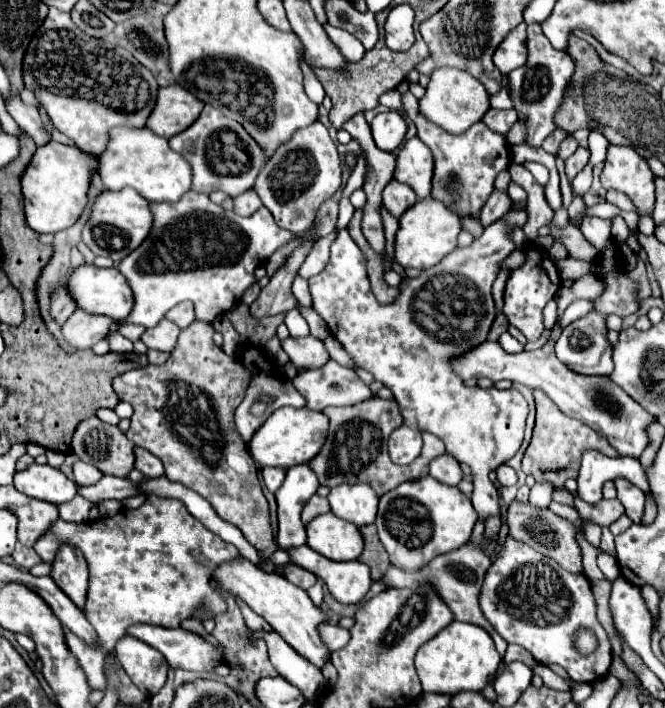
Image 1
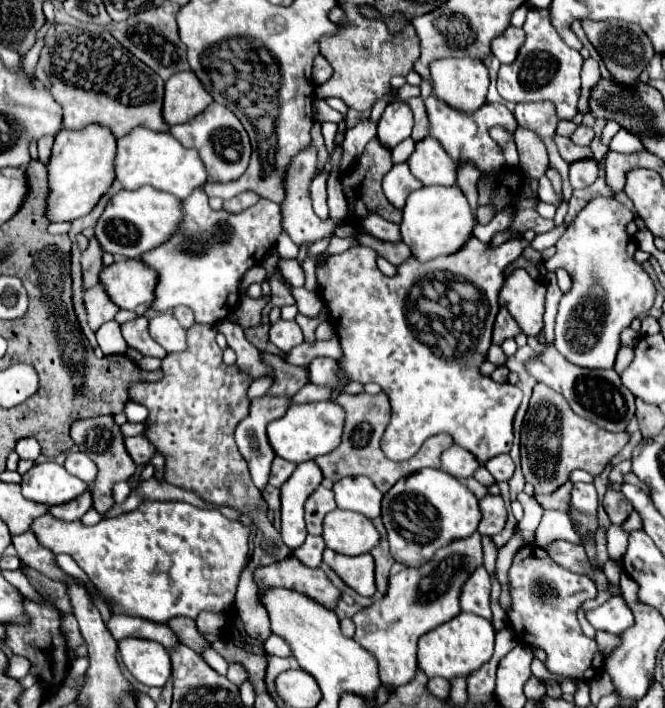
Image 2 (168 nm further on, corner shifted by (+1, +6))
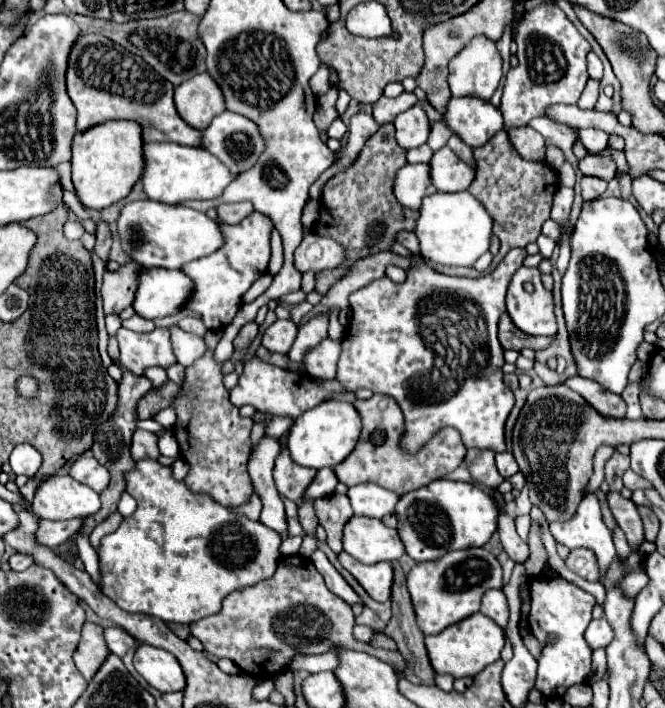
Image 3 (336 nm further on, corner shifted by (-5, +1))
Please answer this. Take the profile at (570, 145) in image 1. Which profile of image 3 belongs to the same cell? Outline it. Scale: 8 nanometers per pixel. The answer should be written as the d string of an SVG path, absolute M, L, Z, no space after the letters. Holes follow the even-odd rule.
M582 128L578 132L578 138L592 152L606 148L606 142L608 142L608 134L604 130L598 130L598 128Z

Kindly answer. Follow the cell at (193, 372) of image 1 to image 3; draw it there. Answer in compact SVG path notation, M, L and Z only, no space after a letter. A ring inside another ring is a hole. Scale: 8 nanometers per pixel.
M208 350L200 360L196 360L190 368L186 368L186 378L184 378L184 388L174 400L174 408L178 412L178 422L174 426L176 440L180 444L180 456L190 464L190 472L186 476L186 484L194 492L206 492L218 500L218 504L230 508L230 506L240 506L248 502L252 496L252 480L248 474L248 456L250 456L250 430L252 430L252 418L242 418L238 414L238 408L232 406L228 400L228 390L222 384L222 366L214 362L212 350Z

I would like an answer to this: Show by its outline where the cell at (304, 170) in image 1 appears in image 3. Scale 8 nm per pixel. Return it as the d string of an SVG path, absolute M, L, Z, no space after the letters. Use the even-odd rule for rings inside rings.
M310 232L304 236L302 244L294 252L294 266L298 272L322 272L322 270L334 270L346 260L346 248L324 236L316 236Z

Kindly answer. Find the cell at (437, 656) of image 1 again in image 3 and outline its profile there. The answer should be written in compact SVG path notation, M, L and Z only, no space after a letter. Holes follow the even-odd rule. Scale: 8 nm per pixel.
M480 612L464 618L462 622L448 626L440 634L426 636L426 648L428 648L432 668L438 674L450 674L454 678L476 676L478 672L482 672L488 664L492 664L500 658L504 644L506 644L504 630L500 626L496 626L494 620L490 620L488 616L484 616Z

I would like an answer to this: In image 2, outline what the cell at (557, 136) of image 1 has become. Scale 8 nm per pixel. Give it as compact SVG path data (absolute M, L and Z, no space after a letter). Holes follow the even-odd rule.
M554 135L554 143L558 147L558 153L562 155L562 159L566 163L574 163L578 159L586 159L586 157L592 157L590 153L590 147L580 147L580 145L574 145L568 137L562 137L562 135Z

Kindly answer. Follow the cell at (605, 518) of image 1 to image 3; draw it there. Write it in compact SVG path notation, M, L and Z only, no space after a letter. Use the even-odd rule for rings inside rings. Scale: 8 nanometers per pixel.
M608 492L606 500L608 500L608 508L612 516L616 518L618 526L626 534L630 550L634 552L644 542L644 528L642 528L642 520L640 520L636 504L632 500L622 498L620 492Z

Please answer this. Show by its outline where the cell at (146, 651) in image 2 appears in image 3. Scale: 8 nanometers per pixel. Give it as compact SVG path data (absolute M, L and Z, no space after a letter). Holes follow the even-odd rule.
M140 644L134 654L134 666L138 674L156 690L178 692L186 686L186 678L178 660L166 650Z

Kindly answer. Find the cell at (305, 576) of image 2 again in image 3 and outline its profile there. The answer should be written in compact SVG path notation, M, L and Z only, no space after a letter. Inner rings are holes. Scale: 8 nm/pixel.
M284 556L278 564L276 574L270 580L242 588L224 598L224 606L218 614L206 616L190 624L190 634L196 636L208 654L216 658L228 658L242 672L262 680L272 678L282 670L290 668L292 656L324 654L334 648L340 650L362 650L370 656L390 664L396 672L406 670L406 660L400 652L380 650L370 644L358 642L352 636L354 614L352 608L332 594L320 572L314 568L310 558Z

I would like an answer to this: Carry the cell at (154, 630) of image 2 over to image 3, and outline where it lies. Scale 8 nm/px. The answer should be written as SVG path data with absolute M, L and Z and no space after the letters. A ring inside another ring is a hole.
M106 628L104 630L104 640L106 640L106 644L108 644L108 650L112 652L112 654L116 654L116 656L124 656L126 652L128 652L128 648L132 648L134 646L134 638L126 632L126 630L122 630L122 628Z

